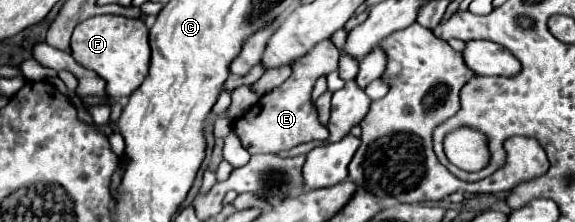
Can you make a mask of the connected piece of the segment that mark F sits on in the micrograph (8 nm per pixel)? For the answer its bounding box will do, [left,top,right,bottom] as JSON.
[70,16,150,98]

